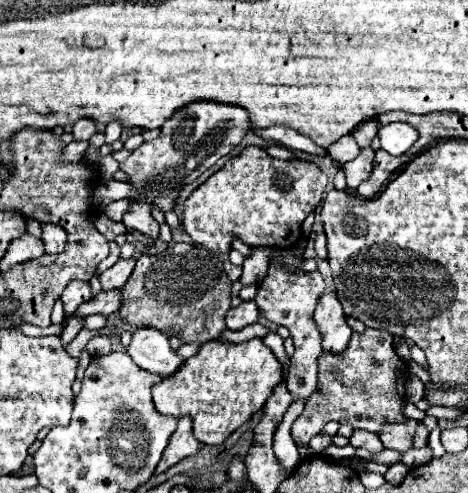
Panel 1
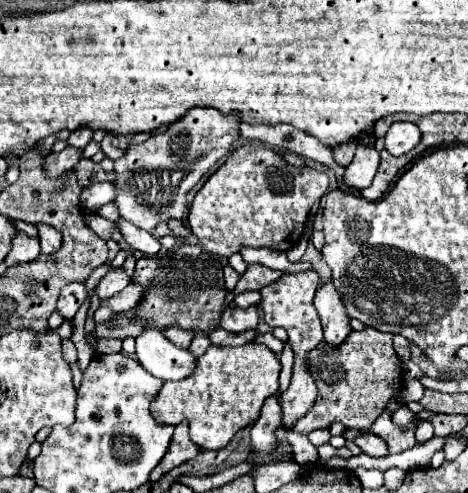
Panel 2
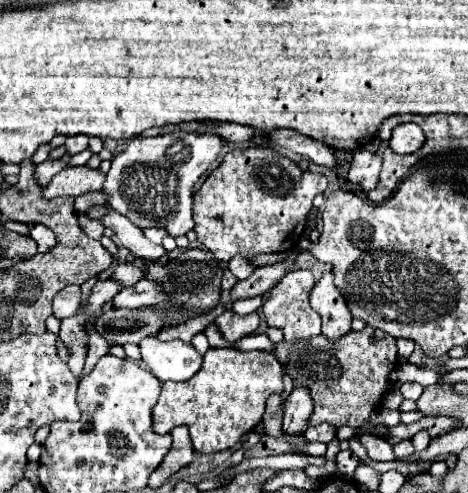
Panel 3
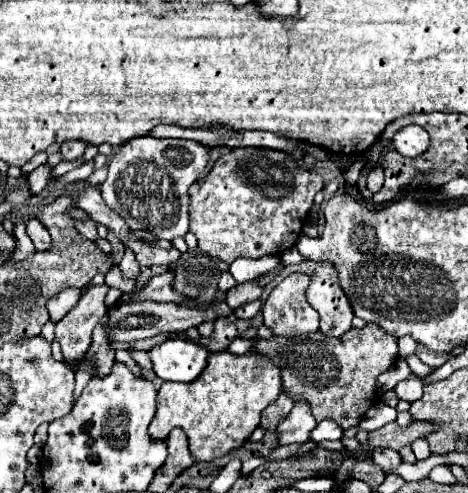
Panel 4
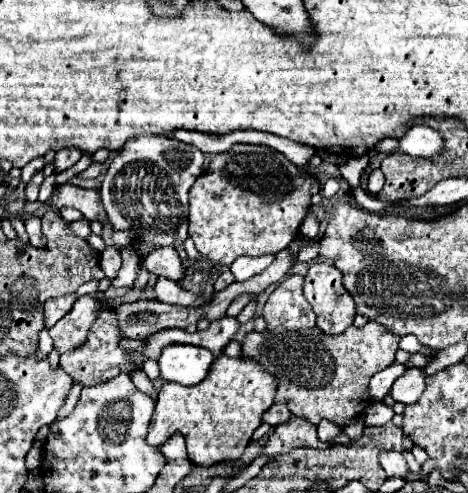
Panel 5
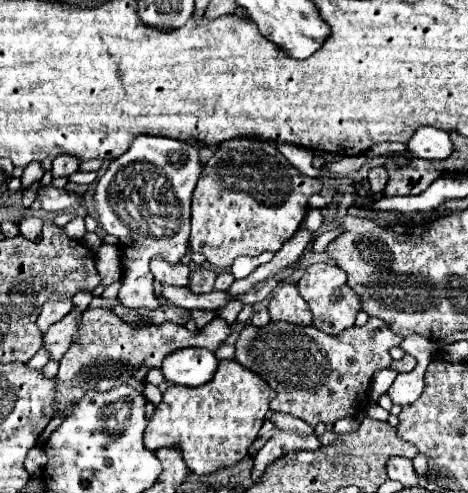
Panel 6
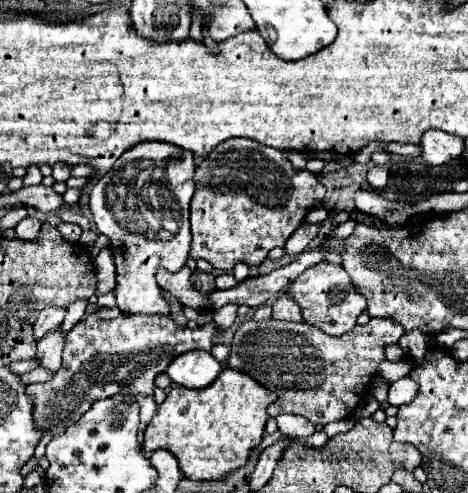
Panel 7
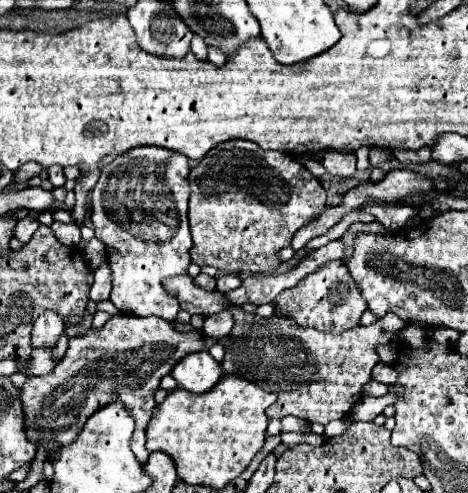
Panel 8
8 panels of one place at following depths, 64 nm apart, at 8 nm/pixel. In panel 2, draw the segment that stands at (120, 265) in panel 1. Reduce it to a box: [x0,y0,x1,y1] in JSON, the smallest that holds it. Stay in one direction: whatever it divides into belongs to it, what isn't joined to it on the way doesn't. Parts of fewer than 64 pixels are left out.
[96,268,130,302]

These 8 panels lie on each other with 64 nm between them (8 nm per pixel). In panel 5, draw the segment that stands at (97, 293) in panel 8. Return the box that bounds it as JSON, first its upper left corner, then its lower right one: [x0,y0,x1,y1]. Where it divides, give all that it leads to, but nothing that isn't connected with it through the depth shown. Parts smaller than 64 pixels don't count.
[100,246,120,278]

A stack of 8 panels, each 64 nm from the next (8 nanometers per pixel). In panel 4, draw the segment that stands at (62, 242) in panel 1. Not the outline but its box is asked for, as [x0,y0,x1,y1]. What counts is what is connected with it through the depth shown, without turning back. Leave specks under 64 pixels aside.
[26,218,52,250]

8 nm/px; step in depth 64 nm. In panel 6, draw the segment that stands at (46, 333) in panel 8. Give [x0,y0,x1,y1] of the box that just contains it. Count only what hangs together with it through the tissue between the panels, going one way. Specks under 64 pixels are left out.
[36,300,72,332]

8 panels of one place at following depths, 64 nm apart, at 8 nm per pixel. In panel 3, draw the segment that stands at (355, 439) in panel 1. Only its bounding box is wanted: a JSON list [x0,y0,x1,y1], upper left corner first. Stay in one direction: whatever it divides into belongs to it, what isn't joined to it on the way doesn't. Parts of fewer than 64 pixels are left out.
[360,434,396,462]

